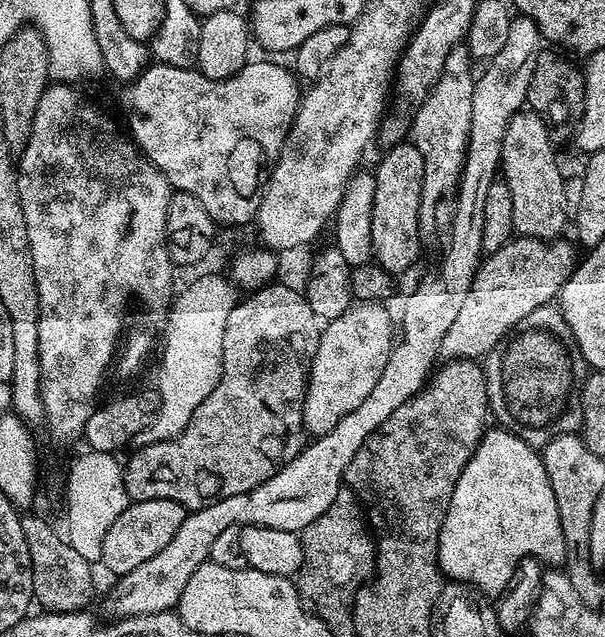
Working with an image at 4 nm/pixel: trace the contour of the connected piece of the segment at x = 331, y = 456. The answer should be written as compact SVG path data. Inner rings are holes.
M513 16L510 23L510 36L506 38L506 43L485 64L488 66L485 67L484 74L481 72L477 76L470 115L468 151L464 160L464 171L460 176L460 189L454 198L456 210L452 213L452 222L448 225L448 238L444 241L444 258L441 259L440 266L433 273L426 274L421 279L420 286L409 295L408 302L404 305L404 334L401 337L399 334L398 340L393 344L386 367L378 383L374 383L374 391L370 391L370 395L362 399L362 403L358 403L358 407L354 407L354 411L350 411L350 415L343 417L329 433L319 434L313 440L316 441L313 445L312 442L305 444L304 450L290 464L281 467L266 483L254 487L248 493L230 495L221 501L209 501L201 509L191 510L185 516L182 527L178 529L174 539L158 555L146 559L146 563L138 563L134 571L123 574L117 580L120 582L117 583L116 590L113 591L112 598L108 601L108 609L113 613L111 615L113 618L154 615L175 610L179 606L182 591L186 591L186 583L190 583L190 575L194 575L194 571L198 571L198 567L202 567L202 563L211 558L214 539L218 539L222 531L257 525L299 534L310 523L314 523L318 515L322 515L335 503L336 496L345 484L344 472L350 467L350 459L358 455L358 447L362 447L362 443L366 443L368 436L378 431L378 427L382 427L382 423L386 423L386 419L390 419L390 415L394 415L394 411L398 411L402 403L415 397L428 384L433 376L434 366L440 357L442 339L446 339L446 331L450 331L451 325L454 324L454 319L474 283L474 275L480 270L480 262L485 256L482 231L486 222L486 195L492 181L497 180L502 169L500 156L502 155L502 143L506 139L506 127L512 116L525 108L530 91L530 79L534 79L534 67L538 64L538 55L545 49L546 42L539 27L529 17Z

